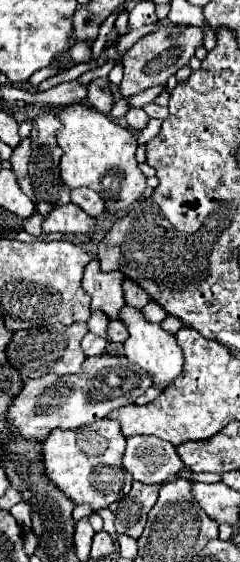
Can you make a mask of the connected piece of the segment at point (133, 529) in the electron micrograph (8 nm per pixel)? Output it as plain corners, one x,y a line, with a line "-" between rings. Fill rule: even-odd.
134,482
130,494
110,506
110,510
116,516
118,534
128,534
130,538
136,538
136,540
142,536
148,512
158,500
158,488
160,486

